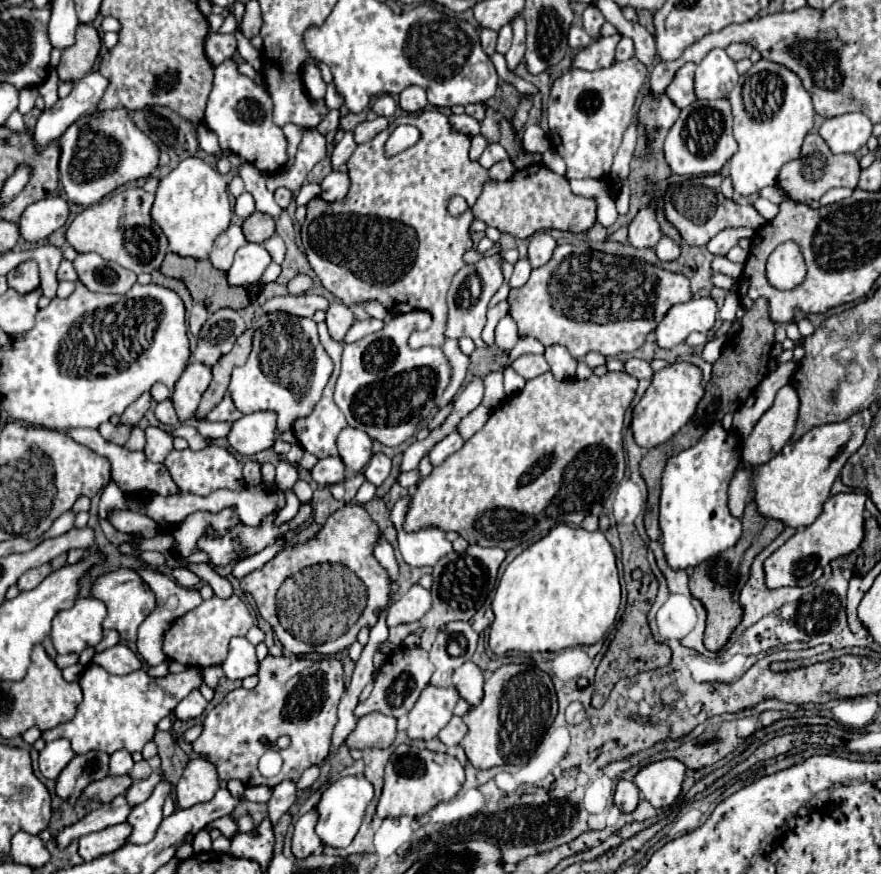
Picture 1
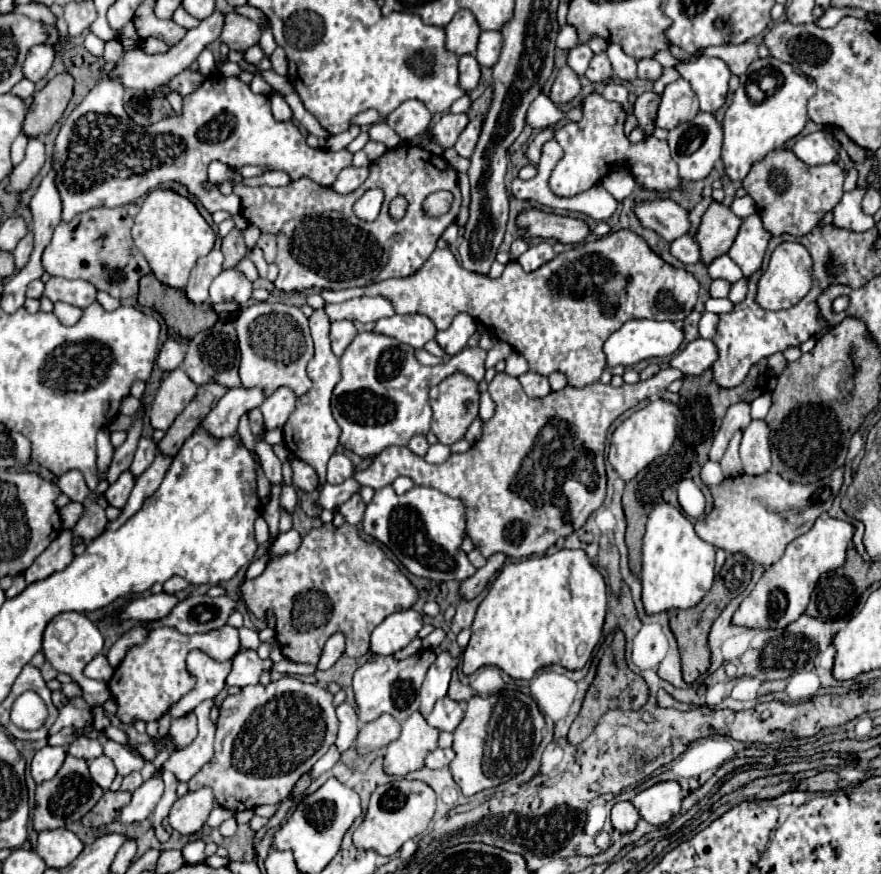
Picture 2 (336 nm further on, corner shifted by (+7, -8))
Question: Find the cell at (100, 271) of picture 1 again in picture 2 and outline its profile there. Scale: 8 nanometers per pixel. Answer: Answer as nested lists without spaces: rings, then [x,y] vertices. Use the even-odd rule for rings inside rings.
[[[50,277],[50,281],[44,287],[44,297],[48,297],[52,303],[64,301],[70,305],[76,305],[80,309],[86,309],[96,301],[96,289],[88,281],[82,279],[64,279],[64,277]]]

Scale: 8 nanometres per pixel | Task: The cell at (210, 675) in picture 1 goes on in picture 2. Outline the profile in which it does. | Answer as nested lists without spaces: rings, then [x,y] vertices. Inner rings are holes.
[[[208,699],[208,701],[202,701],[194,709],[194,713],[198,717],[198,737],[186,749],[174,751],[174,755],[164,765],[164,769],[172,771],[178,781],[190,781],[214,755],[212,743],[214,743],[216,725],[210,719],[212,705],[214,705],[214,701]]]

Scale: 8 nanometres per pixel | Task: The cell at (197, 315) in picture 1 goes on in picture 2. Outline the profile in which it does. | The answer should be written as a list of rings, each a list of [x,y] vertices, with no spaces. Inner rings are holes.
[[[168,337],[168,341],[160,347],[160,353],[156,357],[156,367],[160,371],[172,371],[176,367],[180,367],[180,363],[184,361],[184,351],[178,339]]]

